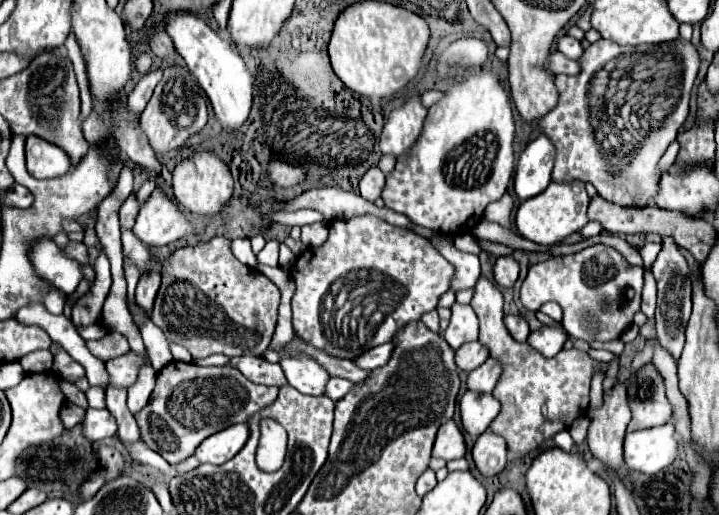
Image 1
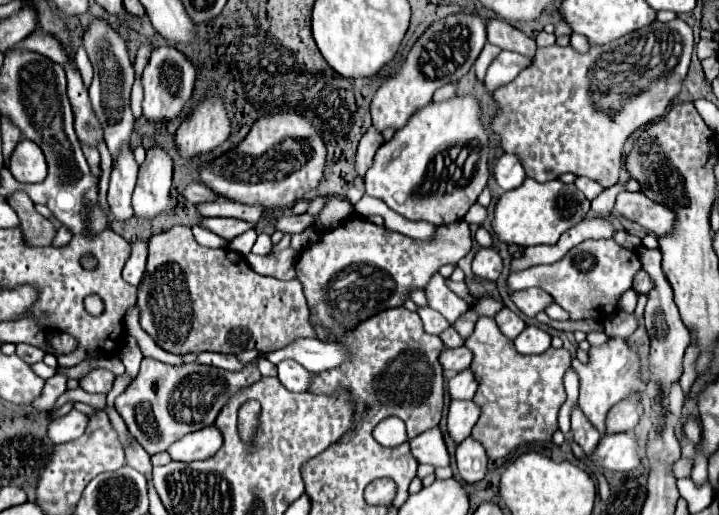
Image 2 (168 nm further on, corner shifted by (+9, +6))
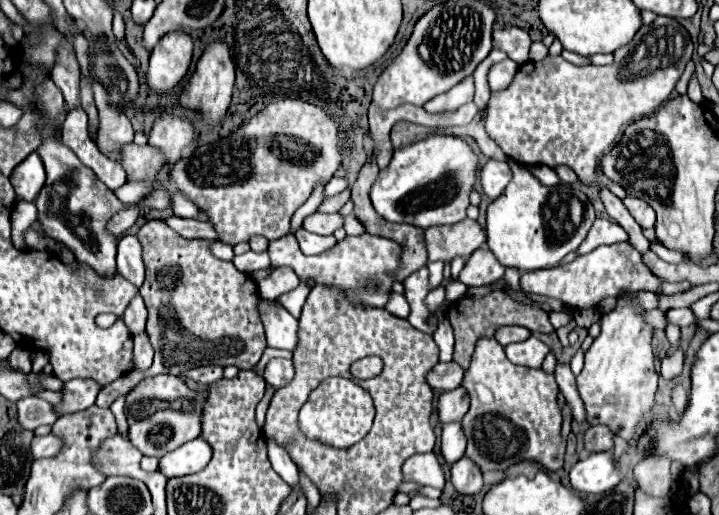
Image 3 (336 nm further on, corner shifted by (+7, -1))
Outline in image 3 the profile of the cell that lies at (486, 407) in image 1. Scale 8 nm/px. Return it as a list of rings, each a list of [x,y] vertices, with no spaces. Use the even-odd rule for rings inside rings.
[[[448,423],[442,427],[442,457],[448,465],[456,463],[458,459],[464,457],[464,449],[466,449],[466,439],[462,433],[460,423]]]

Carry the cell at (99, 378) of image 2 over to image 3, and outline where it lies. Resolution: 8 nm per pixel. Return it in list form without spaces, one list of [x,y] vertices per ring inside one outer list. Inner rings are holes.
[[[72,379],[62,387],[62,403],[52,405],[56,415],[84,411],[88,405],[94,405],[100,387],[92,379]]]

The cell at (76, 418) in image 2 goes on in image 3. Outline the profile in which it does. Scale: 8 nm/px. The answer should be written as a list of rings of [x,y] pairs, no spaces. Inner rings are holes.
[[[48,433],[44,437],[34,437],[32,445],[30,445],[30,453],[34,459],[40,457],[52,457],[56,455],[56,451],[60,451],[60,439],[56,439],[56,435]]]

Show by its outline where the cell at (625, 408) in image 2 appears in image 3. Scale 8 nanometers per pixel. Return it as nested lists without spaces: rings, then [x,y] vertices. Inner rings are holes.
[[[606,425],[588,427],[584,433],[584,449],[586,453],[600,453],[612,449],[612,431]]]

